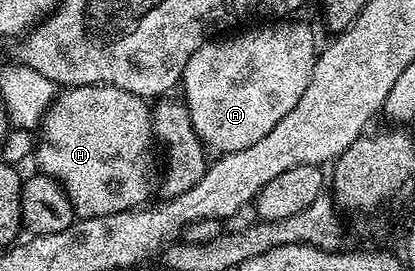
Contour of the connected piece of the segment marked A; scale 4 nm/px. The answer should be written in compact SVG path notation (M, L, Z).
M290 21L270 22L267 28L256 28L229 40L213 39L194 50L190 62L186 62L182 77L182 103L188 108L194 130L209 149L217 148L215 151L220 154L246 150L246 146L254 146L254 142L266 138L266 134L270 134L270 130L274 130L274 126L278 126L278 122L282 122L282 118L298 106L314 70L318 43L306 25Z

